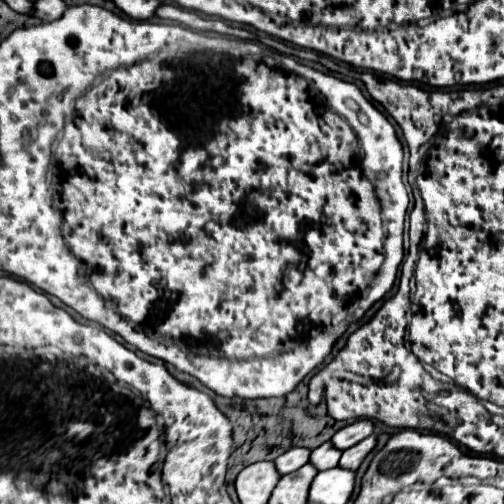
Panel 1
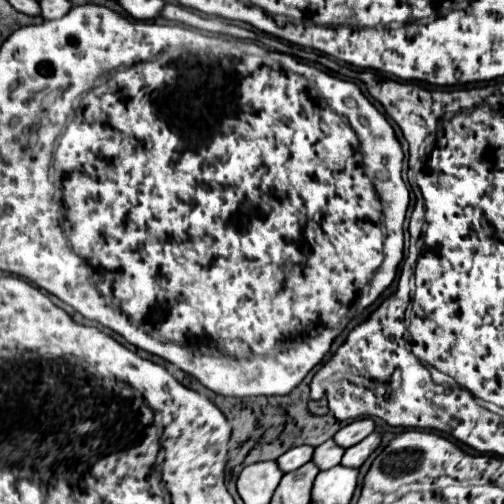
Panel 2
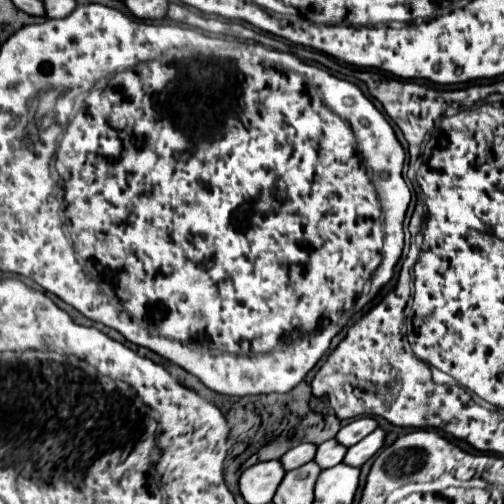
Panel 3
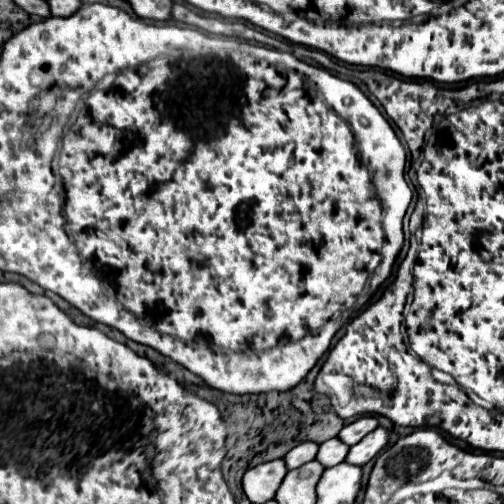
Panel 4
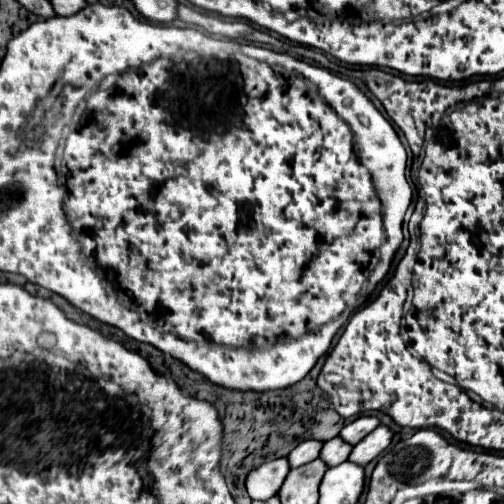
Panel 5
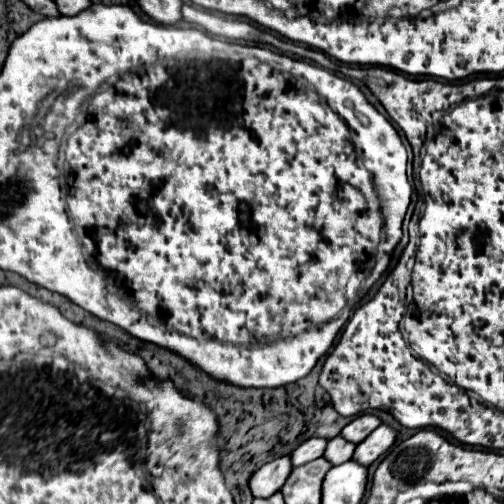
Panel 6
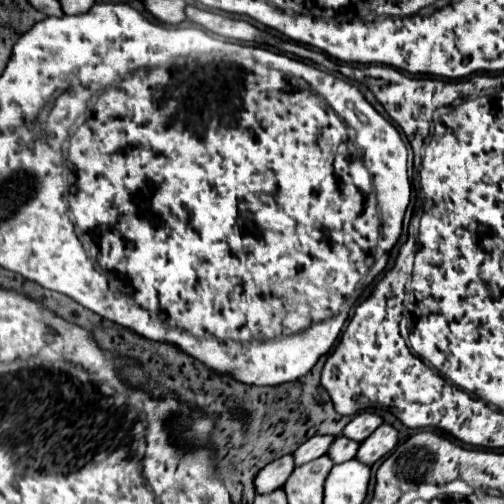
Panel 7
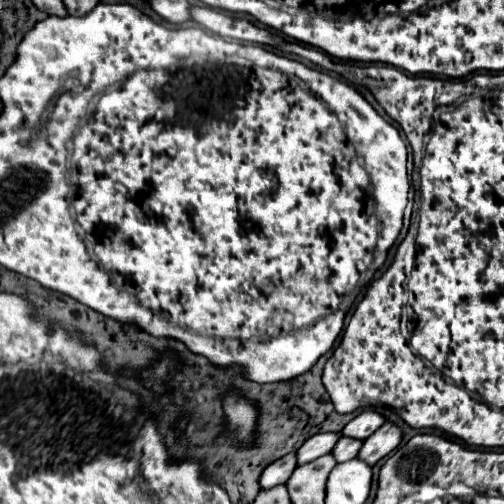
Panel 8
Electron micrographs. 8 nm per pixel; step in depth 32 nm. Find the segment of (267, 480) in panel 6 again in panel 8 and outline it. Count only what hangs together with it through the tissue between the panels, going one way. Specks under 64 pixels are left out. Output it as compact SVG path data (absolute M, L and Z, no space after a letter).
M286 454L286 456L278 458L276 462L268 464L264 468L264 472L260 474L260 480L258 480L260 490L270 490L274 486L286 484L288 478L292 476L294 468L296 468L296 456L294 454Z

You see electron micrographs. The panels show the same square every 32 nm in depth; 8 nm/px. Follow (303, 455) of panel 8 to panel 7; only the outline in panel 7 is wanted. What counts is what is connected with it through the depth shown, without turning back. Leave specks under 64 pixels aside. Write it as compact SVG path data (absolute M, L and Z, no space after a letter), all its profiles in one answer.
M312 436L304 444L300 444L296 448L296 452L292 454L294 456L294 464L296 466L302 466L302 464L306 464L310 460L316 460L316 458L324 456L326 450L330 448L332 440L334 440L334 436Z

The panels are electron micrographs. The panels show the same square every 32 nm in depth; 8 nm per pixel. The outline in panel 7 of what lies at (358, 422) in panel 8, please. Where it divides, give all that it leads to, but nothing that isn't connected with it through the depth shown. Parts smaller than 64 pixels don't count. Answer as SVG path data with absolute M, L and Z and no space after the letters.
M362 412L362 414L358 414L358 416L342 430L342 434L344 434L346 438L354 440L354 442L362 442L362 440L366 440L380 424L382 424L382 418L380 418L378 414L374 414L374 412Z

